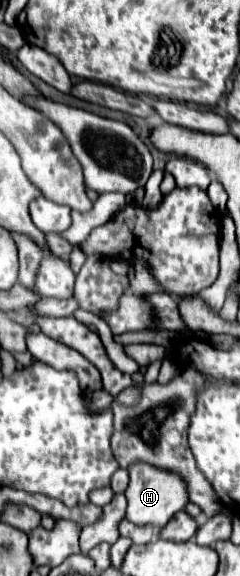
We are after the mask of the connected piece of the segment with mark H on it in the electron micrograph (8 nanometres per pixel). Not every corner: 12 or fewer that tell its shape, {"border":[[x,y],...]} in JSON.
{"border":[[130,465],[126,519],[160,531],[188,503],[174,473]]}

